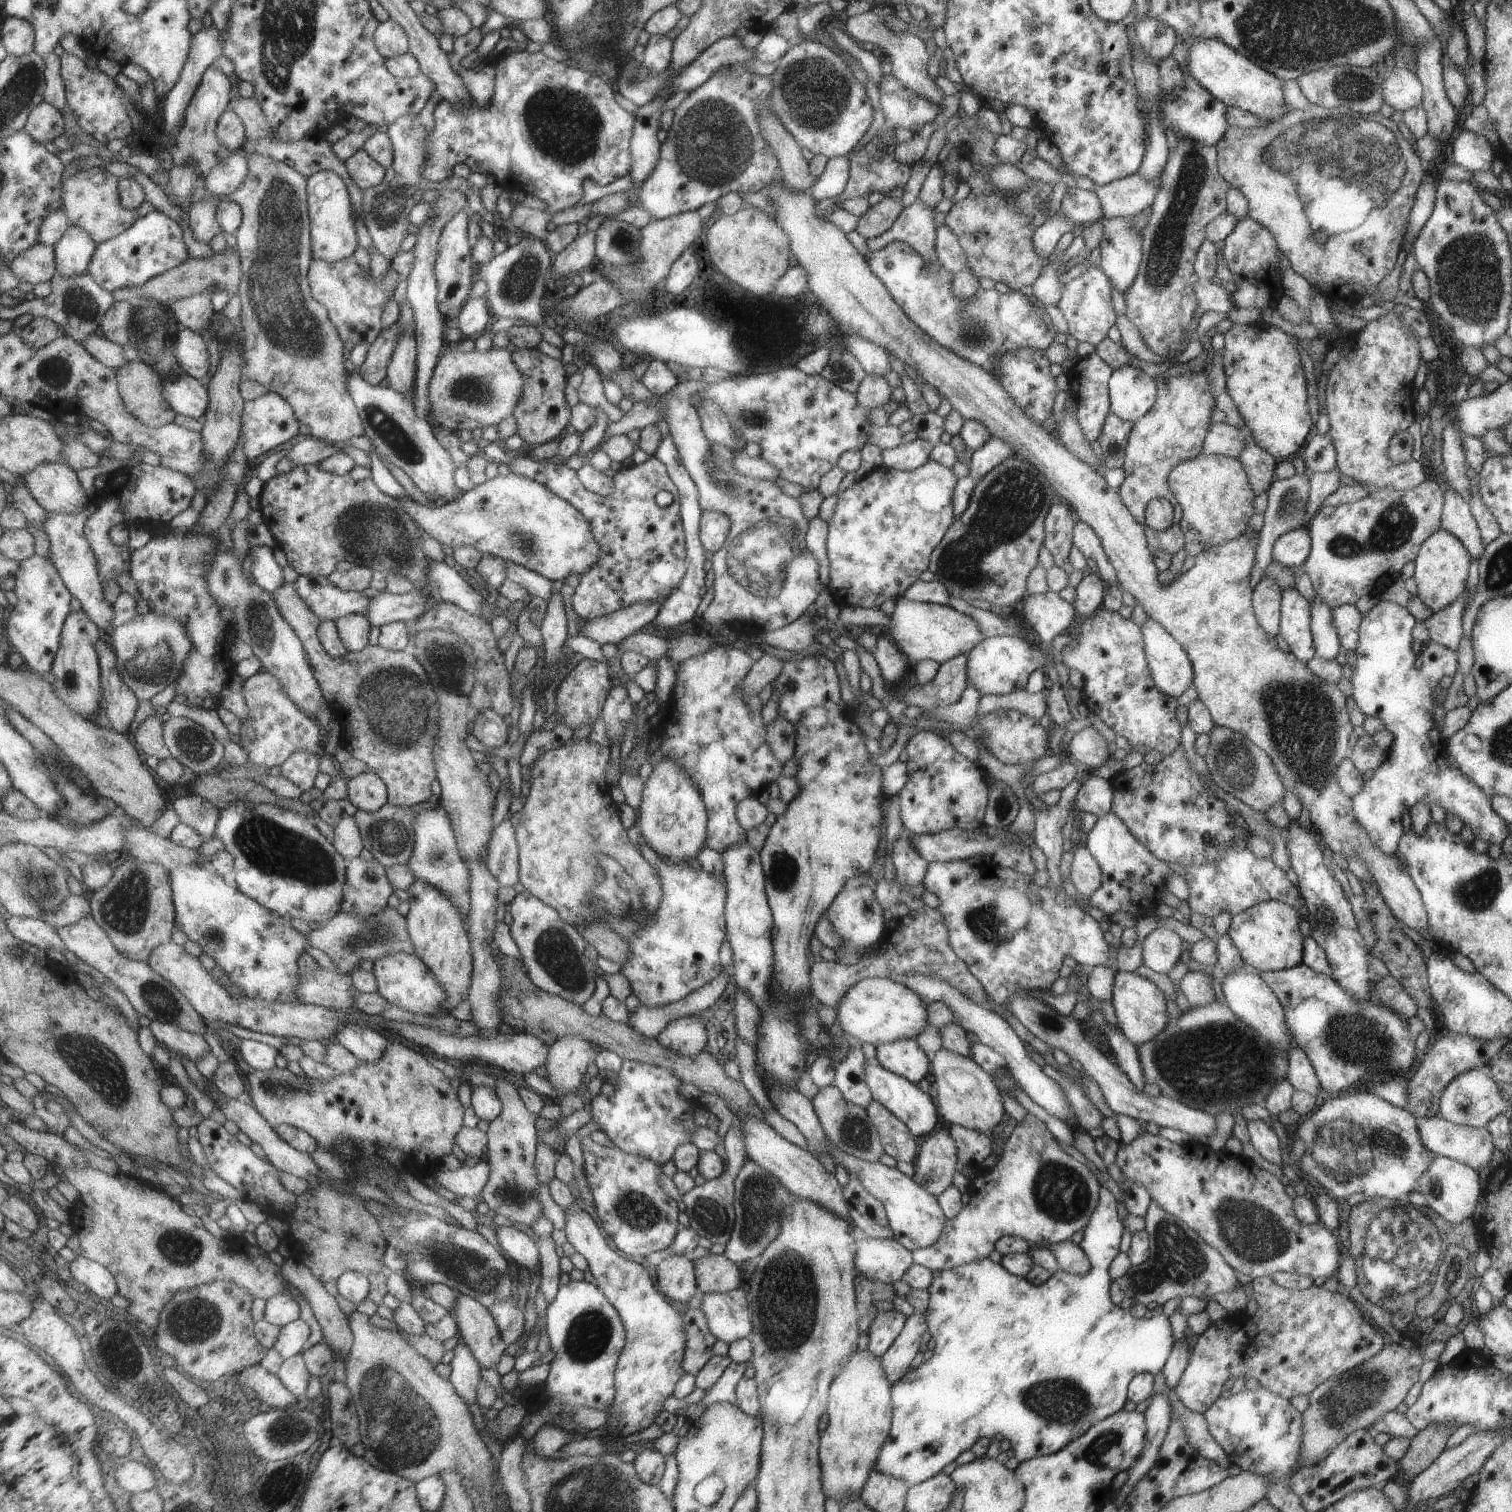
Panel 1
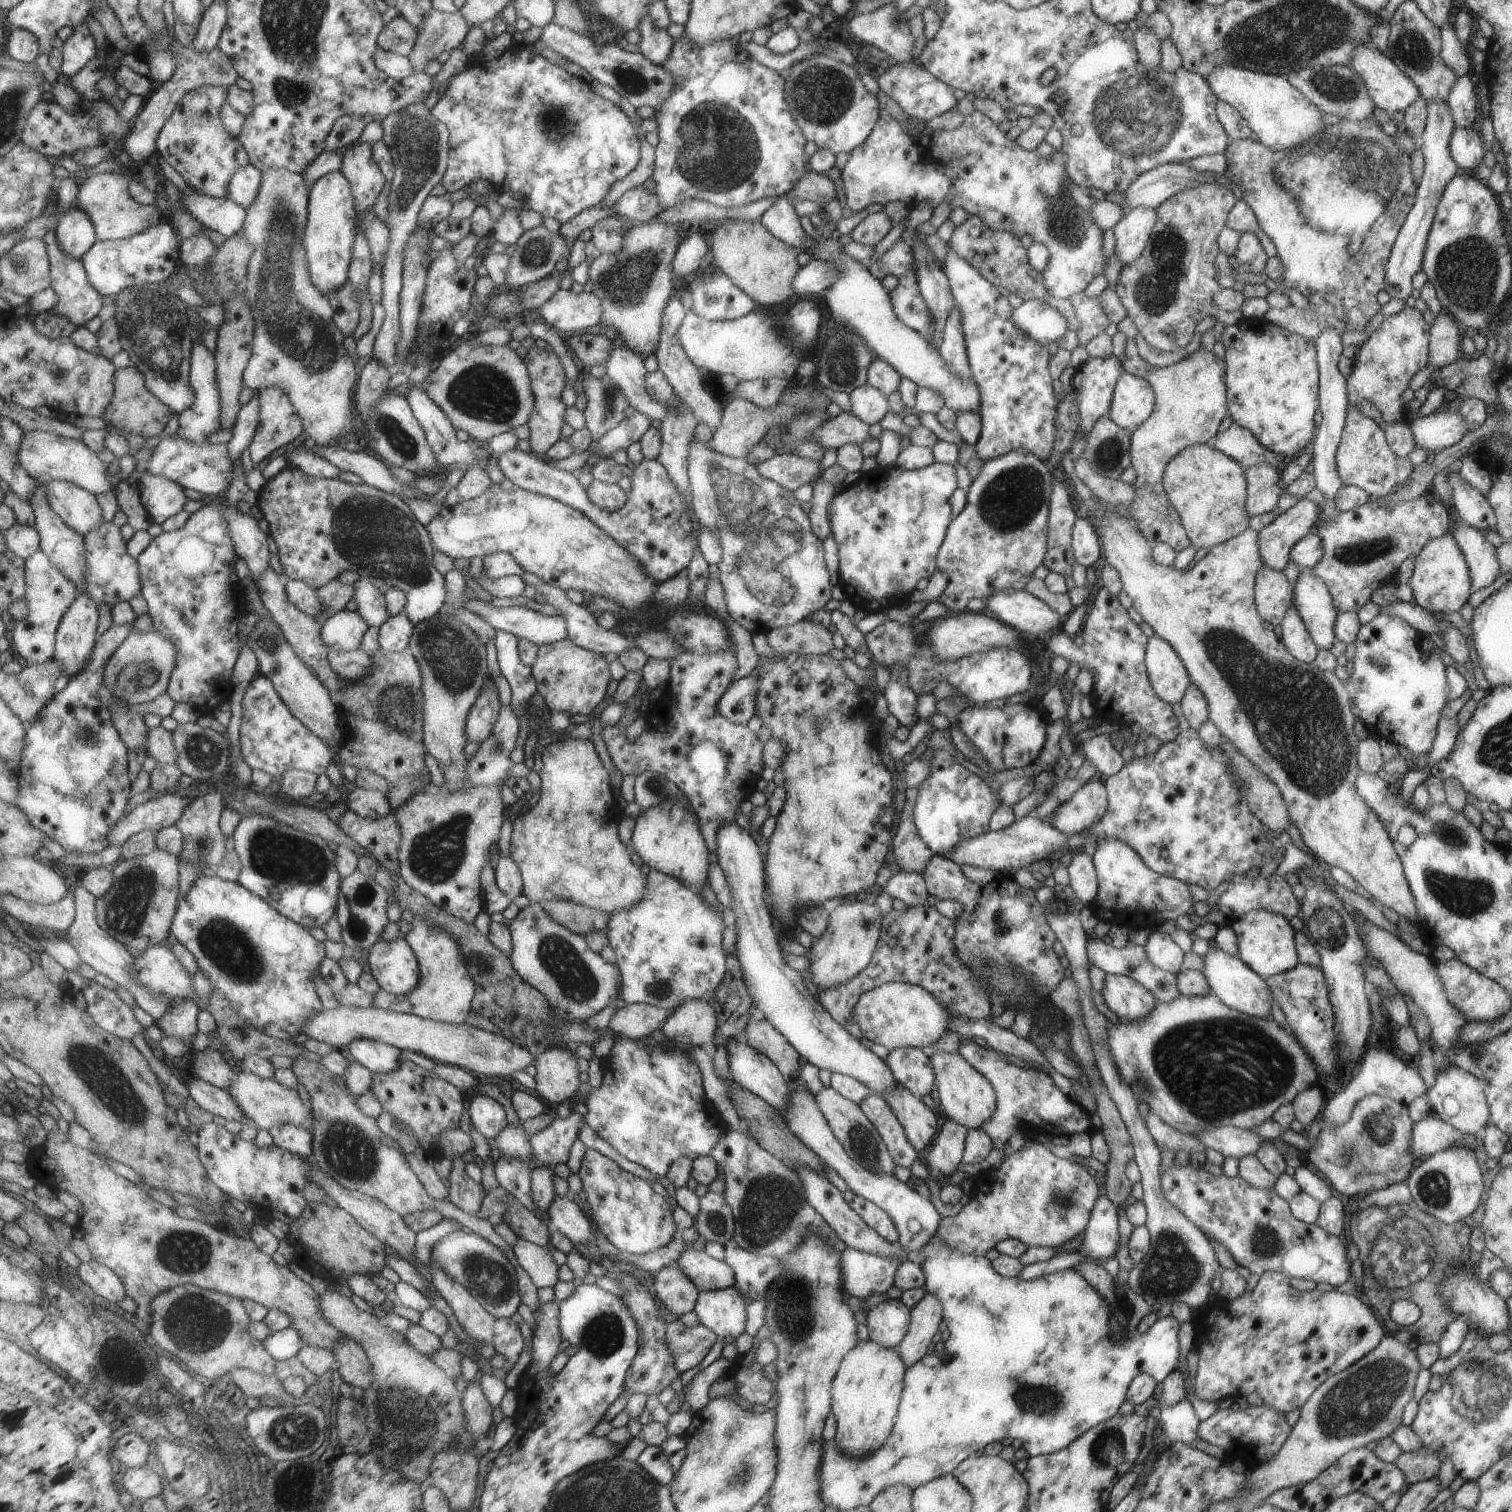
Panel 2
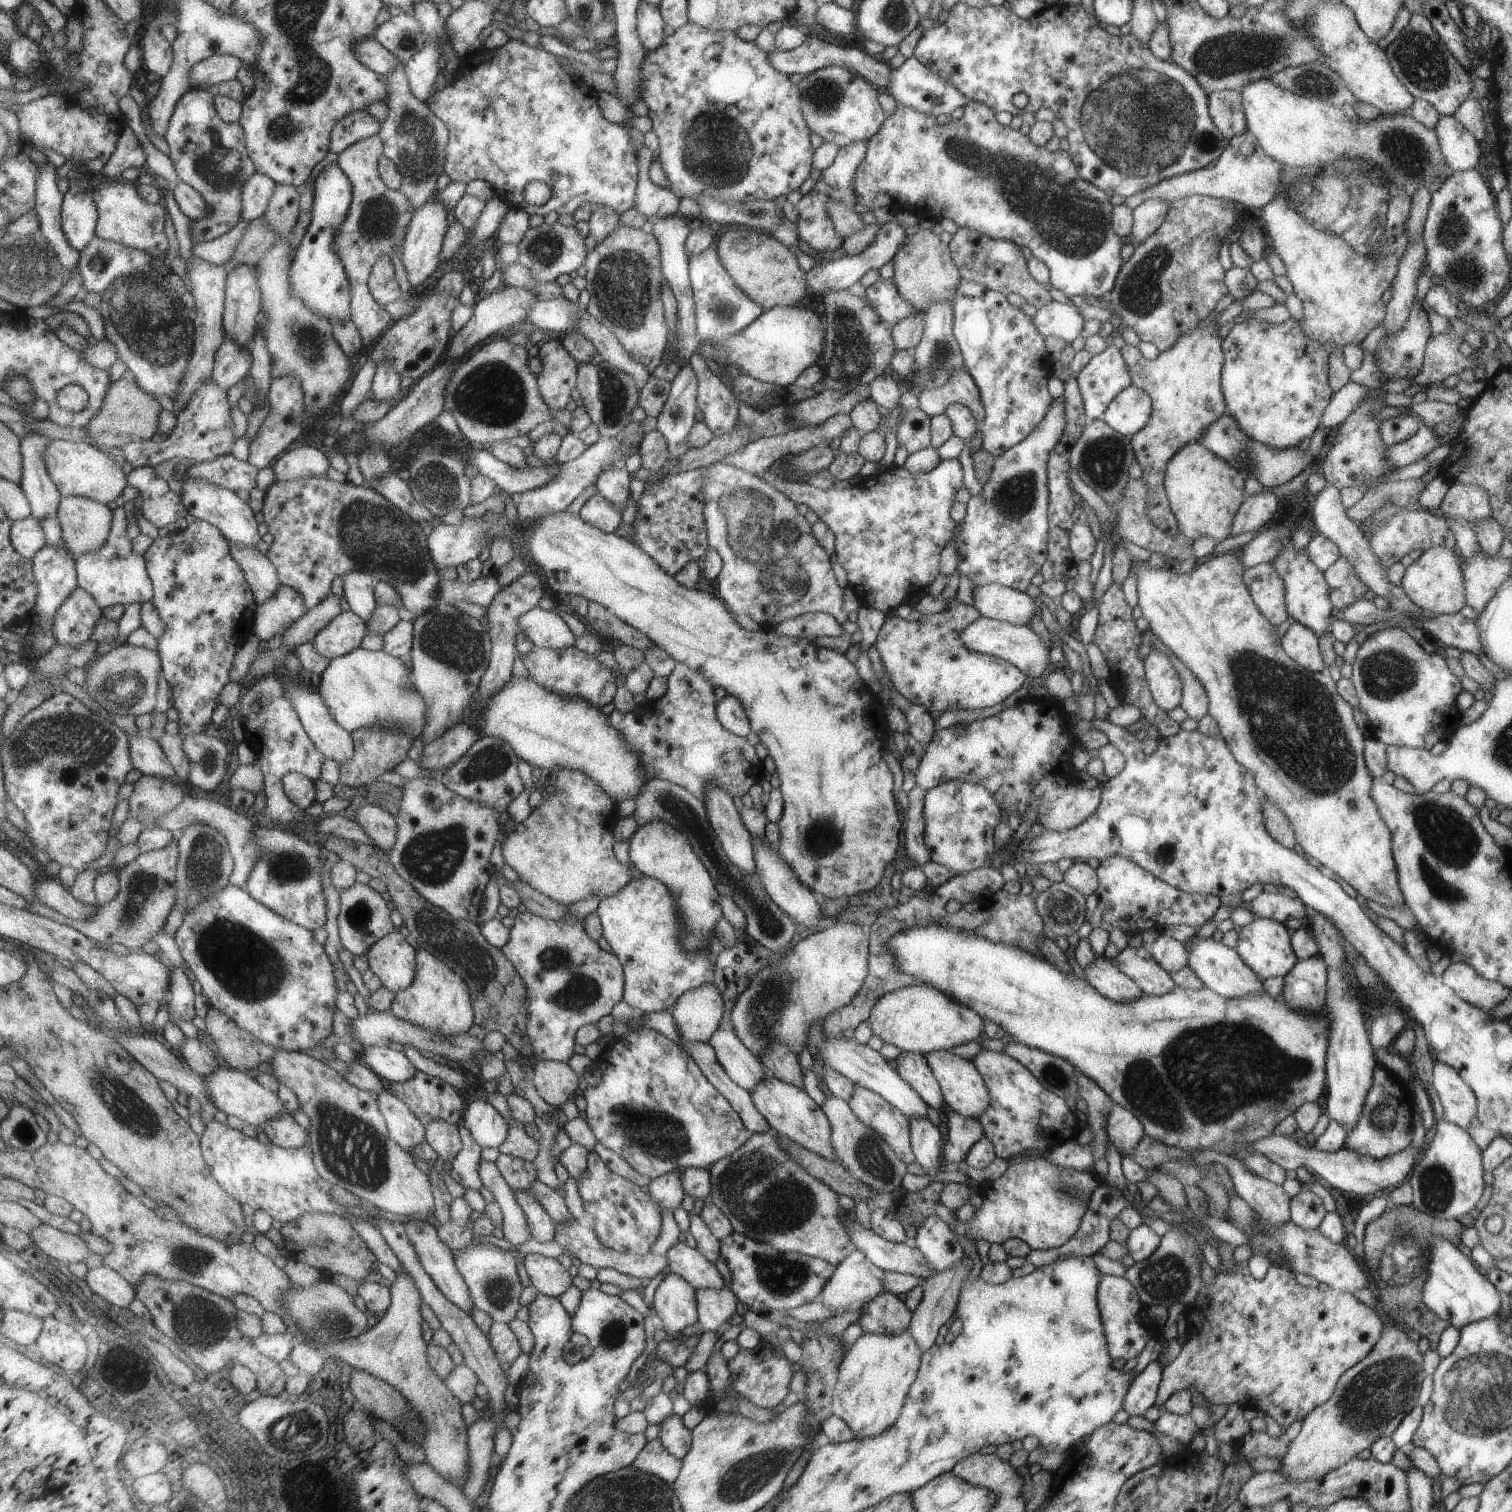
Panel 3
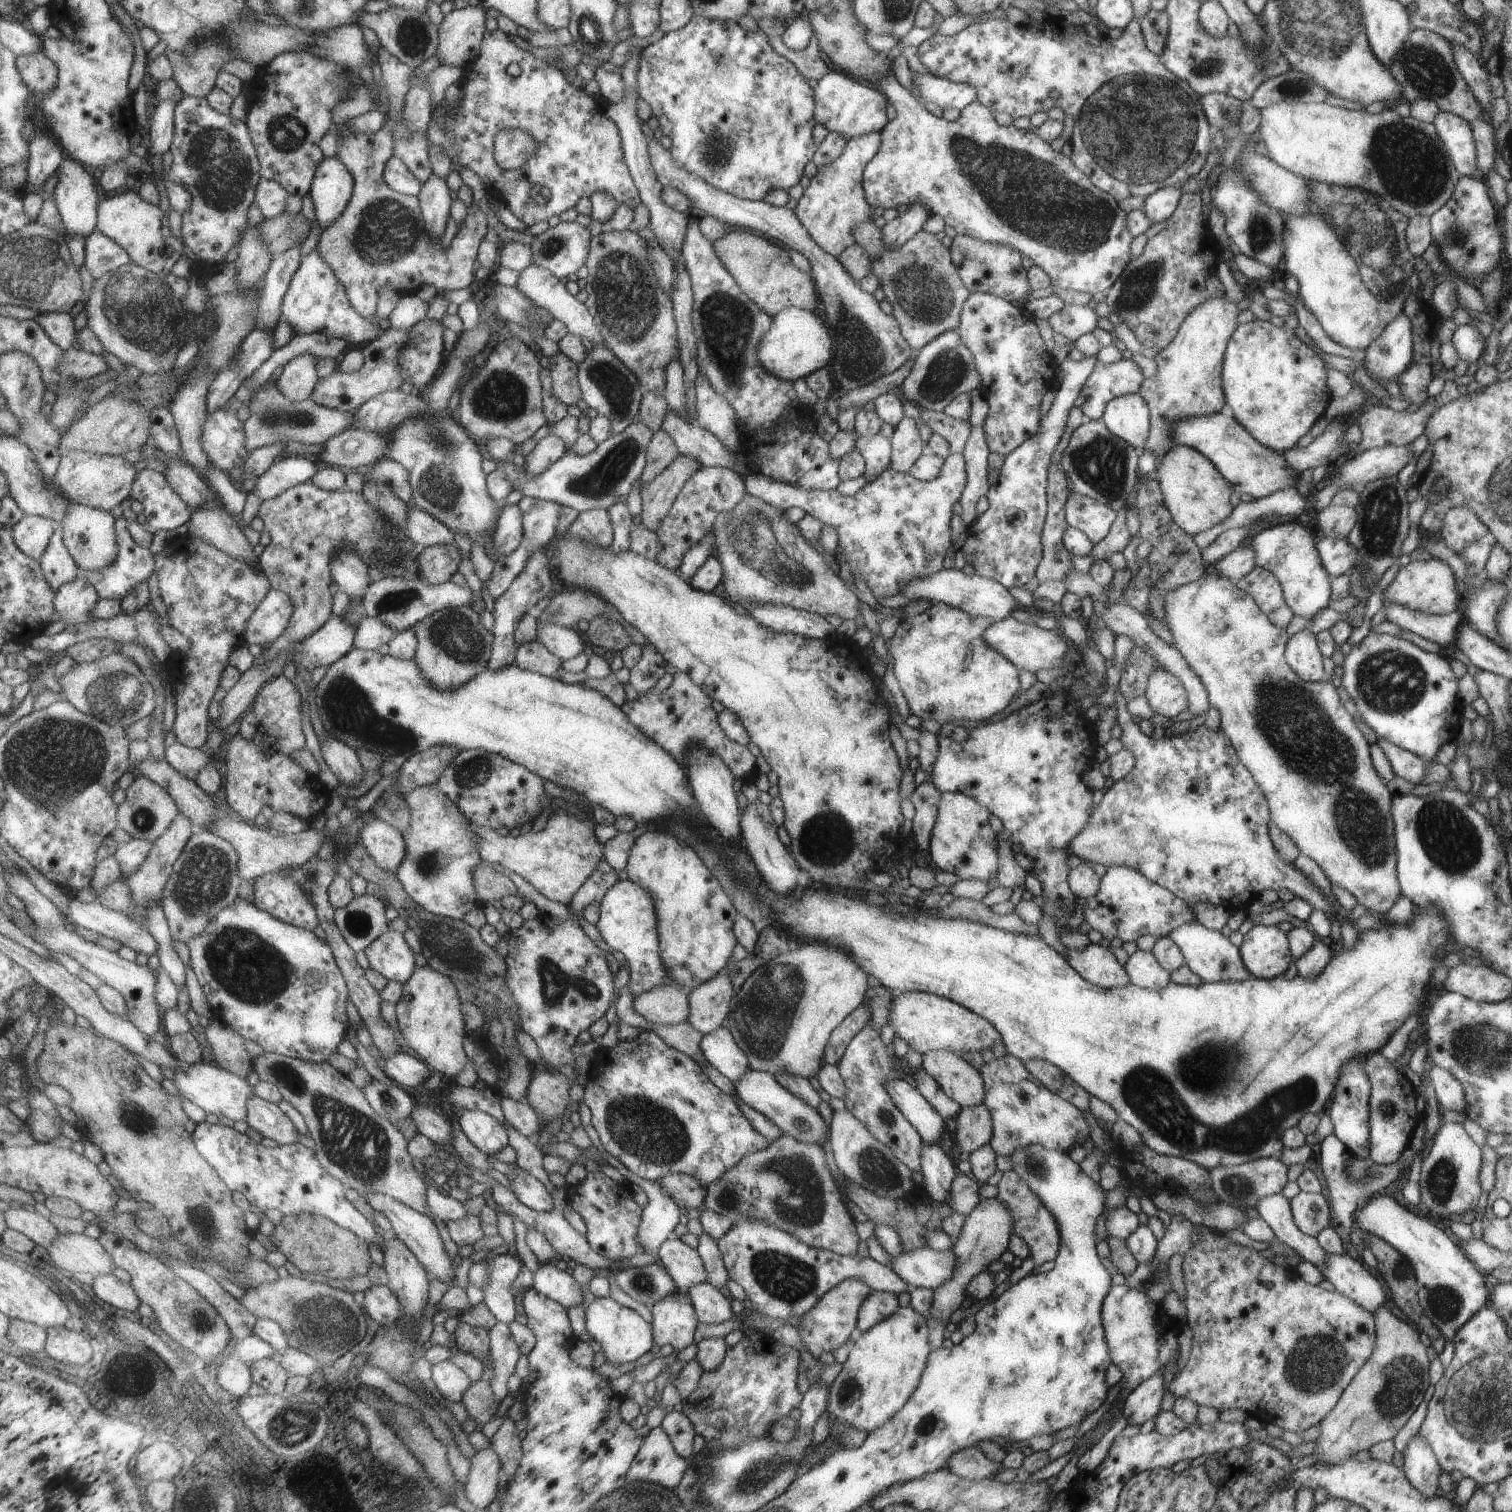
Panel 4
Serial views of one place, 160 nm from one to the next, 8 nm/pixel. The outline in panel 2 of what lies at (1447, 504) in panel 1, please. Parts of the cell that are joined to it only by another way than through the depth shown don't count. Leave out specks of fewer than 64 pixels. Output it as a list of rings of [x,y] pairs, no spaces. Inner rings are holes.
[[[1459,519],[1451,523],[1449,533],[1463,553],[1473,592],[1489,586],[1497,576],[1500,576],[1496,548],[1483,534]]]

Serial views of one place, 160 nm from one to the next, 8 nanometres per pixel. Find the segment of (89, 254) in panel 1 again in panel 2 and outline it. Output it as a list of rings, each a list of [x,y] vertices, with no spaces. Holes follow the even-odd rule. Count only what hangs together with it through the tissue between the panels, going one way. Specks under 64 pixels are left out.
[[[77,201],[66,210],[56,226],[62,249],[75,258],[83,258],[98,241],[96,226],[89,213]]]

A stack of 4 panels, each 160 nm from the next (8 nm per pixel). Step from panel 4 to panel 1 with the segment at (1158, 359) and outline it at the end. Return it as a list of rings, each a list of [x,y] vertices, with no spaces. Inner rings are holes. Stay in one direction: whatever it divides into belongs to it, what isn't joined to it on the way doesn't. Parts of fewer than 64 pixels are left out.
[[[1204,368],[1199,373],[1184,373],[1179,376],[1155,377],[1156,399],[1151,407],[1131,427],[1124,450],[1122,469],[1125,476],[1116,490],[1121,502],[1127,507],[1131,516],[1143,526],[1144,510],[1151,499],[1164,498],[1173,507],[1174,515],[1169,528],[1156,531],[1144,527],[1144,535],[1151,551],[1165,550],[1170,555],[1184,548],[1184,536],[1179,524],[1182,508],[1175,500],[1173,493],[1167,486],[1167,475],[1178,463],[1202,452],[1203,439],[1212,422],[1212,412],[1216,406],[1211,395],[1211,386],[1207,381],[1209,369]]]

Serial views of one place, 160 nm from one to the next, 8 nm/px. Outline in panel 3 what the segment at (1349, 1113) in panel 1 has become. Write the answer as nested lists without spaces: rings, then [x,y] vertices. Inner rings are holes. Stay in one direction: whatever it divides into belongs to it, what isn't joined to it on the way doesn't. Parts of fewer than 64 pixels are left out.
[[[1377,1063],[1373,1070],[1371,1088],[1365,1094],[1361,1114],[1357,1118],[1357,1124],[1345,1134],[1343,1148],[1375,1159],[1392,1157],[1393,1154],[1406,1148],[1411,1143],[1413,1134],[1414,1098],[1412,1096],[1413,1092],[1406,1087],[1405,1082]]]

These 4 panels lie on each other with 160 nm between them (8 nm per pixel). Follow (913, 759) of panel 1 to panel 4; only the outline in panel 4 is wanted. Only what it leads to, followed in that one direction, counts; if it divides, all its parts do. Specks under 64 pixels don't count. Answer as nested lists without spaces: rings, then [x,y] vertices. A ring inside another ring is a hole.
[[[949,791],[940,793],[937,812],[928,851],[931,864],[961,879],[987,882],[995,878],[998,873],[998,842],[996,833],[989,827],[990,812],[975,799]]]

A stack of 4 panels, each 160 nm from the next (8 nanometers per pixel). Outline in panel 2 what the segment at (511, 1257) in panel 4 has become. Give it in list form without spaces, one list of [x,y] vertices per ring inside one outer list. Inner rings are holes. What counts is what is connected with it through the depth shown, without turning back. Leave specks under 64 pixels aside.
[[[457,1231],[442,1238],[433,1248],[431,1255],[435,1267],[446,1270],[457,1282],[464,1284],[473,1296],[498,1319],[517,1317],[523,1303],[516,1266],[496,1244],[477,1233]]]

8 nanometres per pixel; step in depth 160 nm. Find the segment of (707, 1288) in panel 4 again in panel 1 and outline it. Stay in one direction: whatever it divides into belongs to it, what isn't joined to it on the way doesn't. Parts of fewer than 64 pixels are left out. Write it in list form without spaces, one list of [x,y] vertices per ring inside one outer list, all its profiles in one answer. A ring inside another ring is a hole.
[[[745,1285],[724,1293],[703,1293],[699,1309],[716,1340],[729,1344],[750,1336],[752,1322],[748,1299]]]

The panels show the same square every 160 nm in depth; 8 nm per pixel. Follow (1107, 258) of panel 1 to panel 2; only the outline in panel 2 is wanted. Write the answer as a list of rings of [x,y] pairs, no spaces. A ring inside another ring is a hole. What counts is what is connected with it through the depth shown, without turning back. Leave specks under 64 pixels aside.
[[[1135,207],[1112,228],[1116,240],[1114,253],[1122,266],[1141,254],[1157,221],[1156,210],[1151,207]]]

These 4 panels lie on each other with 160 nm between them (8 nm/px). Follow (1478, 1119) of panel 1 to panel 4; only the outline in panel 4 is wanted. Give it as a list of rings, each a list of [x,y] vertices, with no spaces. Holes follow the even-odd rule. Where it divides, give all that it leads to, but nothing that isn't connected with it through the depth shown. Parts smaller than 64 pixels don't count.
[[[1430,1064],[1428,1077],[1441,1110],[1464,1112],[1464,1092],[1452,1074],[1440,1066]]]

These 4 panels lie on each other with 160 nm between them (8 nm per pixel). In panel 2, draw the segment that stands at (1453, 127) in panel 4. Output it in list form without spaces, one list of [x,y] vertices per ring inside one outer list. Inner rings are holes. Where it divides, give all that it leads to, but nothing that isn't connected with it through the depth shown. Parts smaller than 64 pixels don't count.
[[[1455,127],[1448,142],[1453,162],[1460,172],[1471,173],[1483,158],[1484,144],[1477,127]]]

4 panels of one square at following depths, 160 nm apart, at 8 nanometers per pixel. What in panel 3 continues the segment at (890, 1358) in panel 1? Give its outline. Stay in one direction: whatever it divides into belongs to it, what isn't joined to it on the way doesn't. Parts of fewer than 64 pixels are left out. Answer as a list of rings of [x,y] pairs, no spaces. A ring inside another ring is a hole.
[[[965,1255],[963,1262],[959,1264],[958,1270],[955,1268],[947,1268],[943,1270],[941,1274],[934,1274],[931,1277],[922,1281],[922,1296],[921,1301],[917,1304],[917,1308],[913,1310],[910,1316],[910,1322],[908,1325],[909,1334],[913,1338],[913,1342],[919,1346],[919,1350],[922,1353],[931,1348],[934,1345],[939,1344],[940,1337],[938,1330],[951,1319],[955,1306],[957,1306],[957,1294],[959,1294],[959,1288],[961,1288],[961,1280],[968,1276],[971,1270],[971,1258]]]

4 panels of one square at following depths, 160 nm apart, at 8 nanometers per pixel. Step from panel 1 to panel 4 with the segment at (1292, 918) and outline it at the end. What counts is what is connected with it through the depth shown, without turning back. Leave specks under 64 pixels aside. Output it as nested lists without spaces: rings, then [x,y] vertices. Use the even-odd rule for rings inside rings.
[[[1254,925],[1243,935],[1239,954],[1247,972],[1258,979],[1283,975],[1294,958],[1286,933],[1275,925]]]

